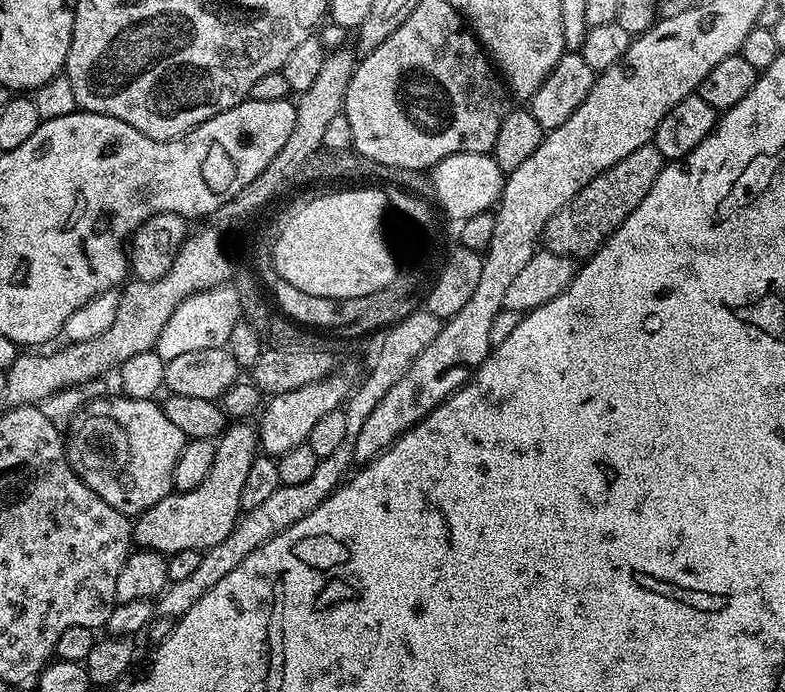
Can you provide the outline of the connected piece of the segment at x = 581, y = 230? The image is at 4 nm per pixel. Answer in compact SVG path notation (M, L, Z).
M655 143L634 150L634 154L626 154L622 162L610 166L610 170L598 174L598 178L582 186L582 190L578 190L578 194L574 194L574 198L570 198L570 202L566 202L566 206L562 206L554 218L550 218L544 228L543 247L573 262L587 260L614 235L620 223L636 209L638 202L650 194L650 186L654 186L665 163Z

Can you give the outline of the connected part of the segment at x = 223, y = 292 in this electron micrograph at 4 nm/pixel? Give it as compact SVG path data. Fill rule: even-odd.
M221 286L186 298L170 314L170 322L162 326L162 334L158 338L154 351L167 362L178 358L178 354L186 354L190 350L210 350L223 348L230 338L230 330L241 323L240 294L235 287Z

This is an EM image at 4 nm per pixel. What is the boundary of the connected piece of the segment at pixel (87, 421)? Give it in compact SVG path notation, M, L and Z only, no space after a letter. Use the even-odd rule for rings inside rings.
M117 394L113 400L92 400L83 405L66 428L68 465L114 510L135 518L173 491L174 466L186 438L155 399L132 400Z

